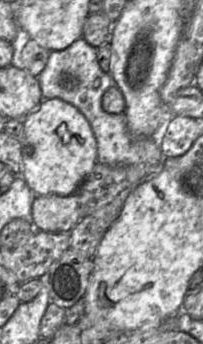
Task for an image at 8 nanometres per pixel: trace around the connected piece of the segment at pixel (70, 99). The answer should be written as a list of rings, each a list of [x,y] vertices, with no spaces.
[[[79,38],[75,42],[73,42],[69,47],[67,47],[64,50],[59,50],[59,51],[51,51],[49,54],[48,61],[46,63],[45,68],[43,71],[37,76],[37,80],[39,82],[41,92],[43,99],[52,99],[52,98],[58,98],[61,99],[74,107],[76,107],[87,119],[89,122],[91,129],[94,133],[96,142],[97,142],[97,162],[106,164],[106,165],[123,165],[123,166],[131,166],[131,167],[144,167],[145,169],[145,176],[153,177],[155,174],[158,174],[162,169],[163,169],[163,160],[165,159],[162,152],[161,152],[161,132],[159,134],[154,134],[152,136],[135,136],[132,134],[128,128],[126,117],[124,113],[119,113],[119,114],[110,114],[107,113],[103,110],[102,108],[102,96],[105,93],[105,91],[111,87],[112,85],[115,85],[113,82],[113,79],[111,78],[111,75],[109,73],[105,73],[102,71],[100,68],[98,61],[97,61],[97,56],[96,56],[96,48],[91,47],[83,38]]]

